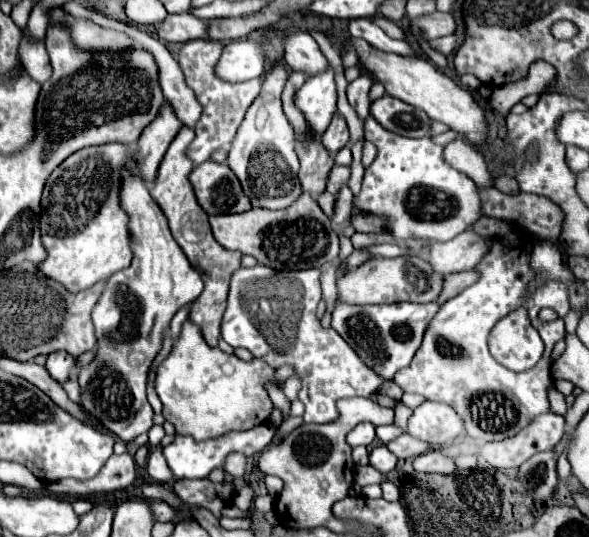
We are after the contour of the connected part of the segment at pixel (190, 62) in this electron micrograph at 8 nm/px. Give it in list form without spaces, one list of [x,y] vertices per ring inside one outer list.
[[[196,39],[196,41],[184,43],[180,49],[180,57],[178,57],[178,63],[184,73],[184,81],[194,91],[198,103],[202,105],[202,115],[200,115],[198,123],[194,125],[196,137],[186,149],[186,155],[190,157],[190,161],[194,165],[208,161],[214,149],[220,149],[220,147],[228,149],[230,147],[230,143],[234,141],[236,129],[240,127],[250,103],[258,97],[258,91],[262,87],[262,79],[252,79],[252,81],[244,81],[244,83],[222,83],[214,75],[214,63],[218,61],[222,47],[224,45],[218,41]]]

